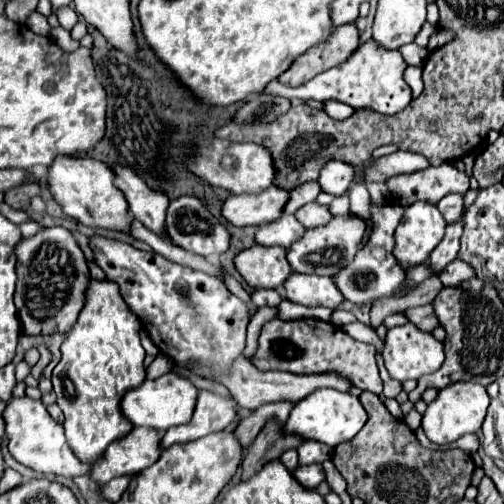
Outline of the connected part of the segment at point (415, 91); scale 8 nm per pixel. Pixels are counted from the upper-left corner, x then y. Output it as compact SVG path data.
M408 66L406 72L404 72L404 80L412 88L412 98L418 98L420 92L422 92L422 68Z

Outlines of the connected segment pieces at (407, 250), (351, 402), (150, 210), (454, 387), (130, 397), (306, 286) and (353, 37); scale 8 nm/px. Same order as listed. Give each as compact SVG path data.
M428 202L408 206L396 228L396 246L392 250L402 270L428 262L430 252L444 238L444 228L444 218L436 206L428 206Z
M322 388L322 390L310 392L306 398L294 404L294 410L290 412L284 424L284 434L296 434L304 440L316 440L336 448L340 442L348 442L352 436L356 436L362 430L366 420L368 420L368 414L364 412L356 396L338 392L332 388Z
M112 164L112 172L114 172L114 184L118 190L124 192L132 216L138 218L146 228L150 228L158 236L166 238L162 226L166 208L170 204L166 194L150 190L146 182L140 176L136 176L130 168Z
M474 382L448 384L446 388L442 388L438 392L438 398L428 404L428 408L422 416L422 428L434 444L450 444L454 440L458 440L460 436L478 432L482 428L488 404L490 404L490 398L488 398L488 392L484 386L474 384Z
M168 372L156 380L144 380L138 388L128 390L122 398L122 412L134 426L148 426L166 432L172 426L188 424L196 406L198 388L178 372Z
M290 274L286 284L286 298L290 302L314 308L314 306L324 306L324 308L336 308L344 298L340 298L340 290L336 290L336 284L332 278L316 276L316 274Z
M344 24L334 28L332 34L312 46L306 54L296 58L296 62L278 78L286 86L302 86L322 70L330 70L348 60L348 56L358 48L358 28L356 24Z

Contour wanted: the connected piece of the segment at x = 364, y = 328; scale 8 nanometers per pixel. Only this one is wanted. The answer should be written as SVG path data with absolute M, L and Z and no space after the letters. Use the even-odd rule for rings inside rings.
M354 322L344 325L342 328L352 338L360 341L373 344L377 352L382 352L384 348L383 341L378 337L376 331L370 326L362 324L361 322Z

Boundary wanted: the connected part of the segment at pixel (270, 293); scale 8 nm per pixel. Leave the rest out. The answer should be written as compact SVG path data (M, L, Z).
M258 288L258 290L252 290L250 292L250 298L252 298L252 304L262 308L262 306L278 306L282 302L282 296L278 290L272 290L272 288Z

